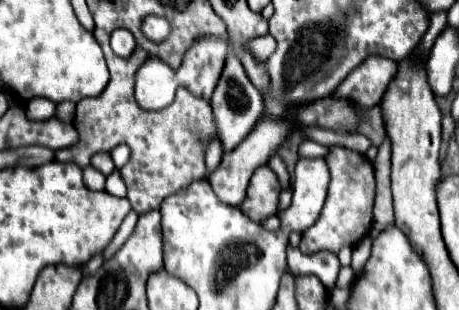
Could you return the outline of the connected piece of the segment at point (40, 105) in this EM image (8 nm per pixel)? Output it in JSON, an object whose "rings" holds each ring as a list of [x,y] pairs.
{"rings":[[[30,100],[28,104],[24,104],[24,110],[26,110],[26,116],[30,120],[36,120],[36,122],[44,122],[44,120],[50,120],[56,116],[56,104],[52,104],[50,100]]]}

